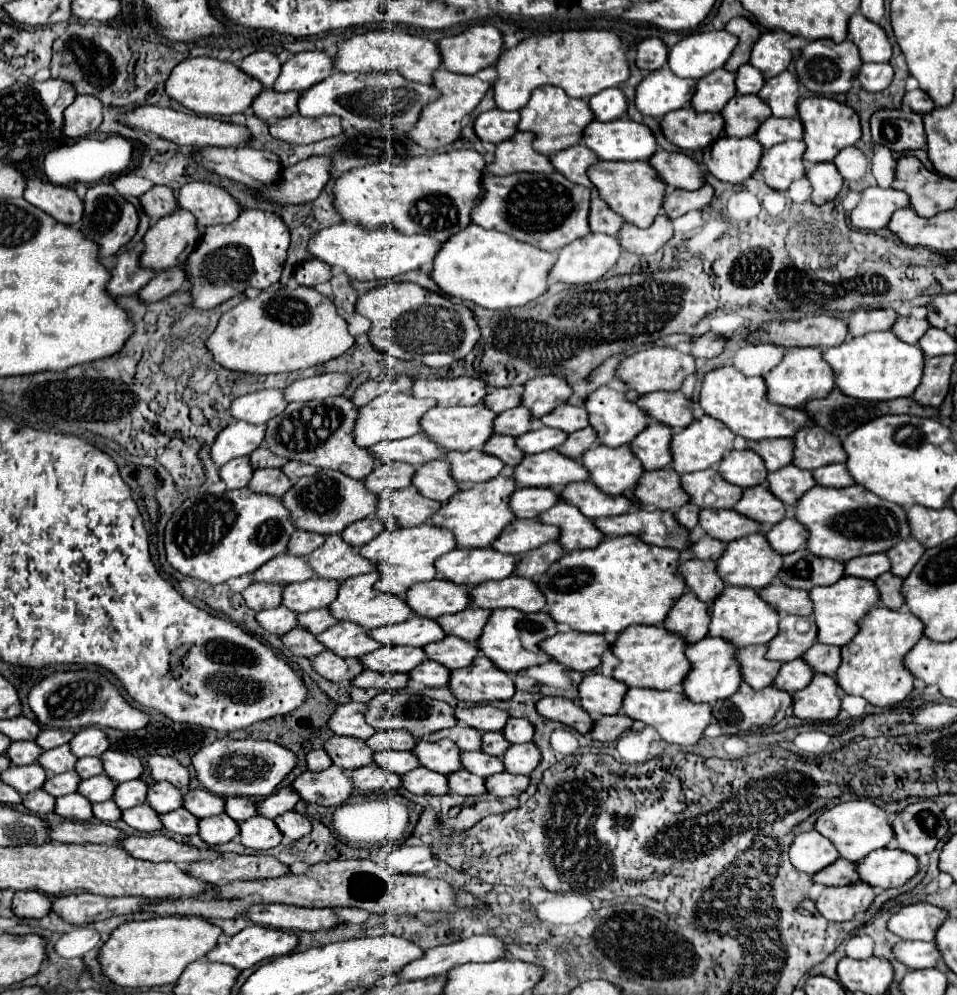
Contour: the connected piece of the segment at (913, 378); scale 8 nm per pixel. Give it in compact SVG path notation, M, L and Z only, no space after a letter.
M890 330L848 338L844 344L824 350L824 360L832 366L836 386L846 396L872 402L912 396L924 374L924 352L918 346L900 342Z

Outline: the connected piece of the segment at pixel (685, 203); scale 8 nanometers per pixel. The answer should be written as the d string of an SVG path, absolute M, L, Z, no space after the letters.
M704 184L702 188L692 190L692 192L672 190L670 194L666 194L662 210L664 210L664 214L668 214L670 220L674 220L690 210L700 210L700 208L708 206L708 202L712 200L712 194L714 194L714 190L708 184Z

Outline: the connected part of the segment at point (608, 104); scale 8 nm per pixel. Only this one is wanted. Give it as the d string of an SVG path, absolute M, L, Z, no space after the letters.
M608 88L590 98L590 108L600 122L608 122L622 118L628 110L628 102L620 88Z

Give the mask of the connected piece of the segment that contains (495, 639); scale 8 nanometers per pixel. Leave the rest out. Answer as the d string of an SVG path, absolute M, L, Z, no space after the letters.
M494 610L492 616L488 618L488 624L484 626L484 632L478 640L480 652L488 656L494 666L508 674L518 674L522 670L528 670L532 666L540 666L550 662L548 654L540 652L540 642L546 640L548 636L556 634L556 622L552 622L552 616L546 610L540 610L538 614L524 614L520 610Z

